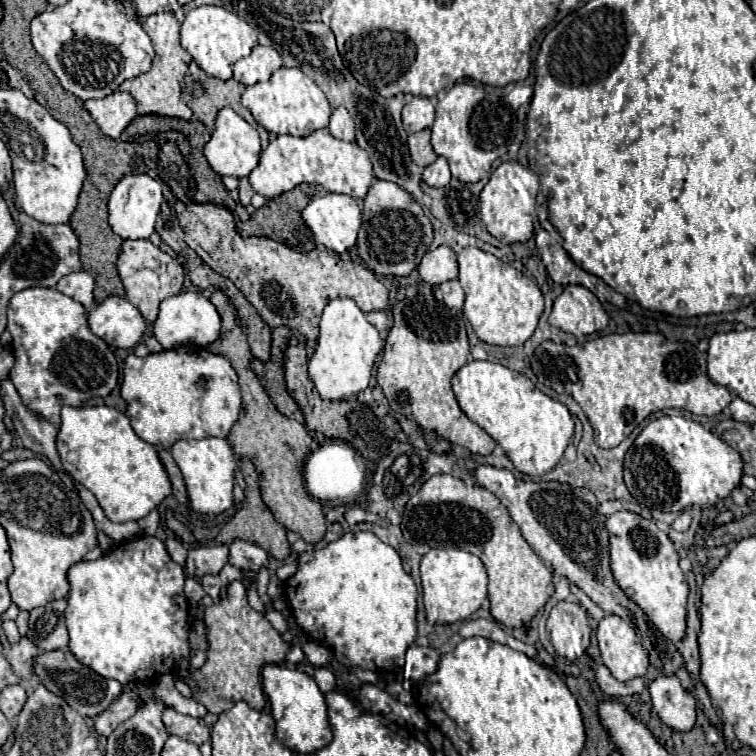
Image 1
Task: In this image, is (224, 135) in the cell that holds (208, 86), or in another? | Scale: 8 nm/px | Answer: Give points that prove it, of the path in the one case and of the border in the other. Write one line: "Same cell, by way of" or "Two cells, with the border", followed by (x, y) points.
Two cells, with the border (211, 132), (215, 129), (215, 120), (218, 113), (223, 108), (231, 107), (239, 116), (242, 116), (251, 124), (253, 128), (258, 130), (260, 142)

